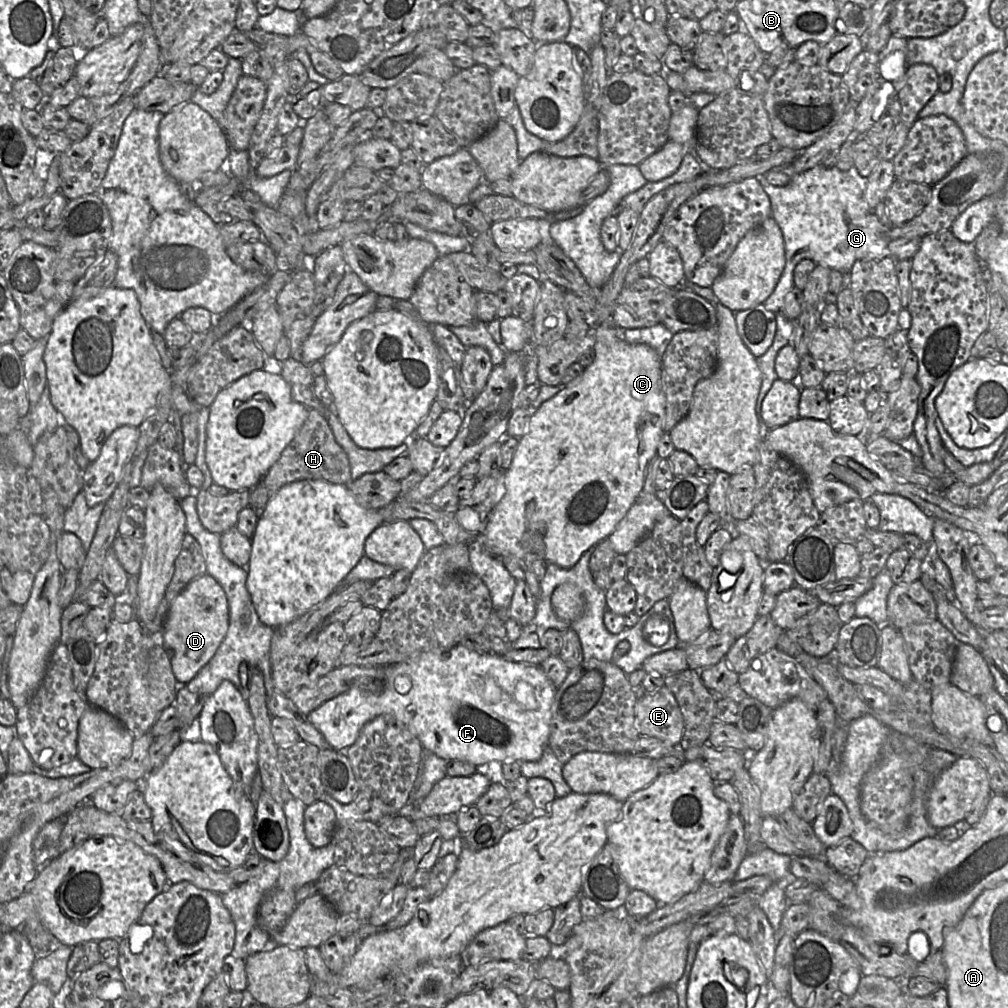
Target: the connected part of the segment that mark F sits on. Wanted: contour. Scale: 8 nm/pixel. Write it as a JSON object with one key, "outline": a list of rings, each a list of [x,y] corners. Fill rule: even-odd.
{"outline":[[[458,644],[443,653],[424,652],[404,662],[384,666],[384,669],[384,687],[381,691],[351,687],[307,715],[332,749],[346,752],[357,740],[363,726],[381,714],[392,715],[403,723],[419,739],[424,752],[433,753],[445,760],[468,761],[475,766],[490,761],[538,761],[548,746],[551,706],[557,688],[540,666],[507,661],[494,653],[479,654]],[[484,677],[494,678],[501,687],[500,701],[489,703],[484,700],[480,691]]]}

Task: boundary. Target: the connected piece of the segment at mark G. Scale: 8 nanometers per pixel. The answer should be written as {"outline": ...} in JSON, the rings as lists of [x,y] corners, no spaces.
{"outline":[[[819,164],[806,172],[792,174],[790,183],[783,187],[768,184],[763,176],[756,178],[759,179],[770,199],[772,217],[782,231],[785,249],[783,273],[774,291],[763,303],[767,310],[773,313],[781,311],[785,296],[794,286],[794,269],[803,259],[810,259],[816,265],[822,265],[831,270],[849,273],[858,260],[881,260],[891,255],[888,248],[890,240],[887,236],[890,227],[883,225],[870,209],[864,198],[863,181],[853,172],[843,172],[836,166],[826,168]]]}

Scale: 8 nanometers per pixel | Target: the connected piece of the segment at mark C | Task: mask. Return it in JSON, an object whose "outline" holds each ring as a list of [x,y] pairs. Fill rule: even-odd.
{"outline":[[[602,323],[595,326],[594,360],[582,375],[563,388],[552,398],[545,401],[532,414],[525,433],[519,438],[510,468],[505,471],[503,495],[491,511],[486,529],[480,538],[486,550],[495,557],[515,556],[526,562],[543,560],[546,564],[555,564],[564,569],[572,568],[581,556],[590,548],[607,539],[618,523],[626,516],[642,492],[645,482],[645,469],[649,460],[657,455],[657,447],[664,431],[666,396],[663,389],[663,360],[647,344],[630,344],[623,339],[624,331],[614,323]]]}

